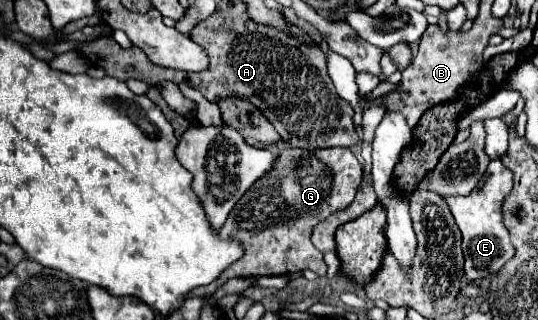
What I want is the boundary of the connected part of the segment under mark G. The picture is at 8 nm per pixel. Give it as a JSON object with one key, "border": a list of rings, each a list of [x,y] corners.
{"border":[[[324,148],[324,150],[282,150],[276,170],[266,174],[240,198],[230,212],[226,224],[220,228],[220,236],[238,238],[246,246],[244,258],[232,264],[220,282],[202,286],[192,296],[208,296],[220,284],[234,276],[282,276],[300,270],[312,270],[318,276],[326,276],[324,254],[312,244],[312,230],[318,222],[326,220],[336,210],[342,210],[356,196],[356,182],[362,178],[362,166],[348,148]]]}

